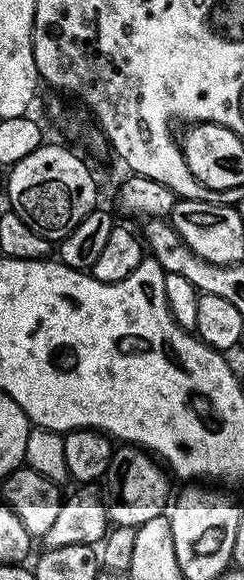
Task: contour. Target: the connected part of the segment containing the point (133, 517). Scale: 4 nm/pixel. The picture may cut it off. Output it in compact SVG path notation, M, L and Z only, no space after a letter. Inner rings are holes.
M136 447L114 448L109 469L103 478L105 513L110 522L136 529L138 525L162 516L171 501L169 481L170 474L145 450Z

